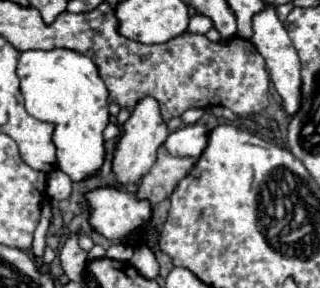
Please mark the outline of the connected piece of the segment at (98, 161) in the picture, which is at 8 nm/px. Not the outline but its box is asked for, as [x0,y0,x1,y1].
[17,50,109,182]

